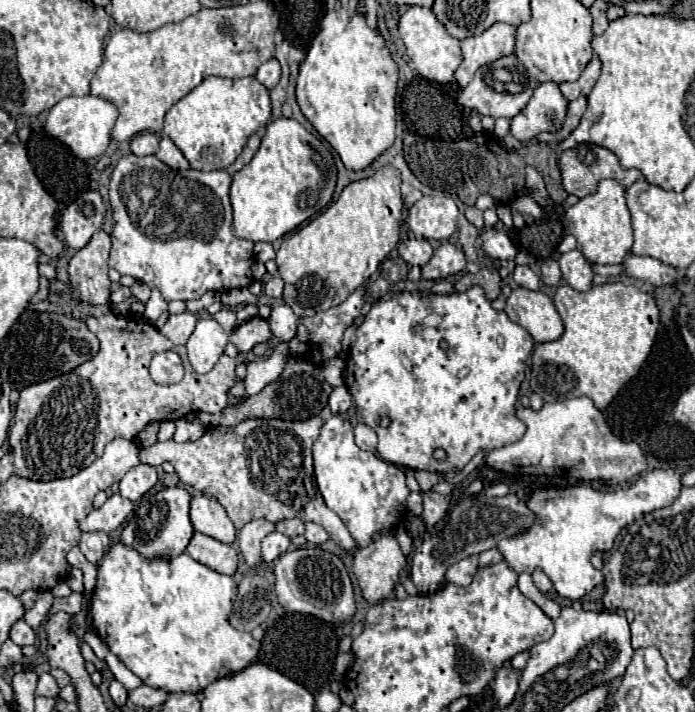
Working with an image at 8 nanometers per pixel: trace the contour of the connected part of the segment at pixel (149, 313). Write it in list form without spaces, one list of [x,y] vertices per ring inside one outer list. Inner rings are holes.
[[[152,290],[152,296],[150,296],[150,300],[146,302],[146,320],[150,322],[150,324],[154,324],[164,312],[166,312],[166,302],[164,302],[164,298],[162,298],[162,294],[158,292],[158,290]]]

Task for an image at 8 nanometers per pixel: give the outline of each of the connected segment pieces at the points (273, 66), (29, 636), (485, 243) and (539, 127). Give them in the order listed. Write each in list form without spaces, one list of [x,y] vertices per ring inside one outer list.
[[[272,58],[272,60],[268,60],[266,64],[262,64],[262,66],[258,68],[258,72],[256,72],[256,78],[258,78],[268,90],[272,90],[272,88],[280,82],[280,64],[278,64],[278,60]]]
[[[18,620],[18,622],[10,628],[10,640],[16,642],[18,646],[30,646],[30,644],[34,644],[36,634],[34,634],[34,630],[32,630],[24,620]]]
[[[486,228],[480,234],[482,240],[482,250],[490,256],[490,258],[498,258],[498,260],[512,260],[516,256],[516,248],[512,244],[512,240],[508,238],[506,232],[500,232],[496,228]]]
[[[538,84],[526,108],[510,120],[510,134],[520,142],[528,142],[538,136],[538,132],[560,130],[566,118],[566,106],[568,102],[560,94],[558,84]]]

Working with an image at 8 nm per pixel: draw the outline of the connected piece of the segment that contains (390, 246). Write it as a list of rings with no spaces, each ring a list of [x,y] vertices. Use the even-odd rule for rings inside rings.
[[[384,166],[374,176],[348,184],[340,198],[326,212],[314,218],[306,228],[300,228],[290,238],[286,238],[276,252],[278,274],[284,280],[284,304],[288,304],[296,316],[312,316],[344,302],[360,284],[370,280],[380,262],[396,248],[400,238],[400,212],[400,172],[396,168]]]

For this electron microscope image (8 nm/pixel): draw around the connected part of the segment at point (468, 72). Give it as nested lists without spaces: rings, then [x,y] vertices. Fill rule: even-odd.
[[[492,24],[488,30],[484,30],[478,36],[470,36],[460,40],[460,48],[462,48],[462,64],[456,70],[456,80],[458,84],[464,88],[474,72],[484,66],[490,64],[494,60],[498,60],[500,56],[508,56],[514,52],[514,38],[516,28],[510,24]]]

